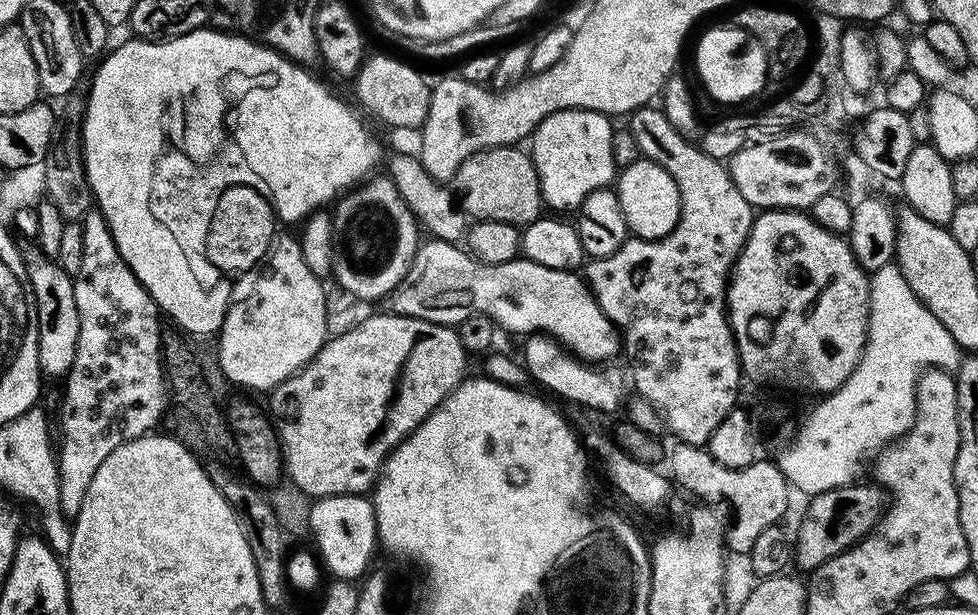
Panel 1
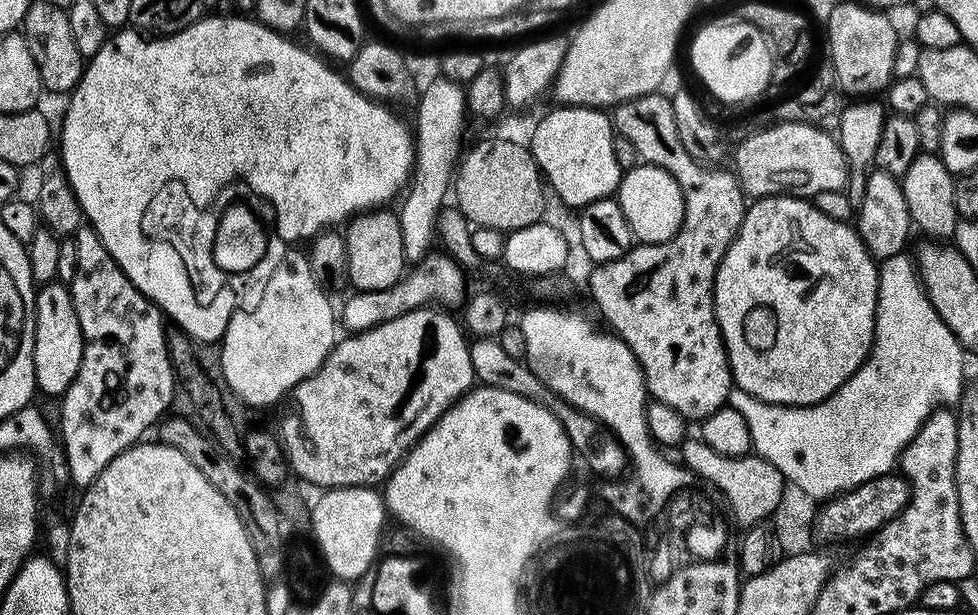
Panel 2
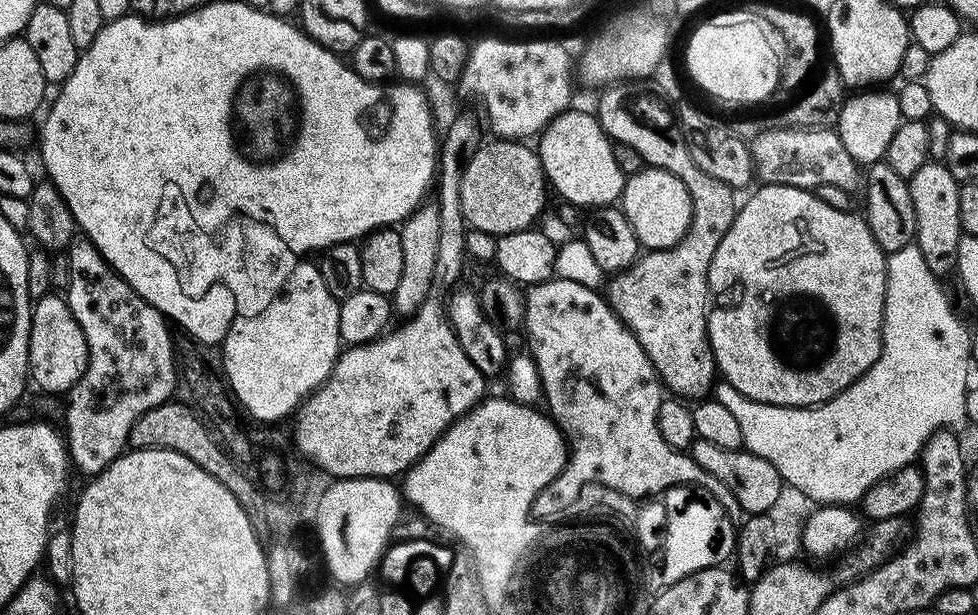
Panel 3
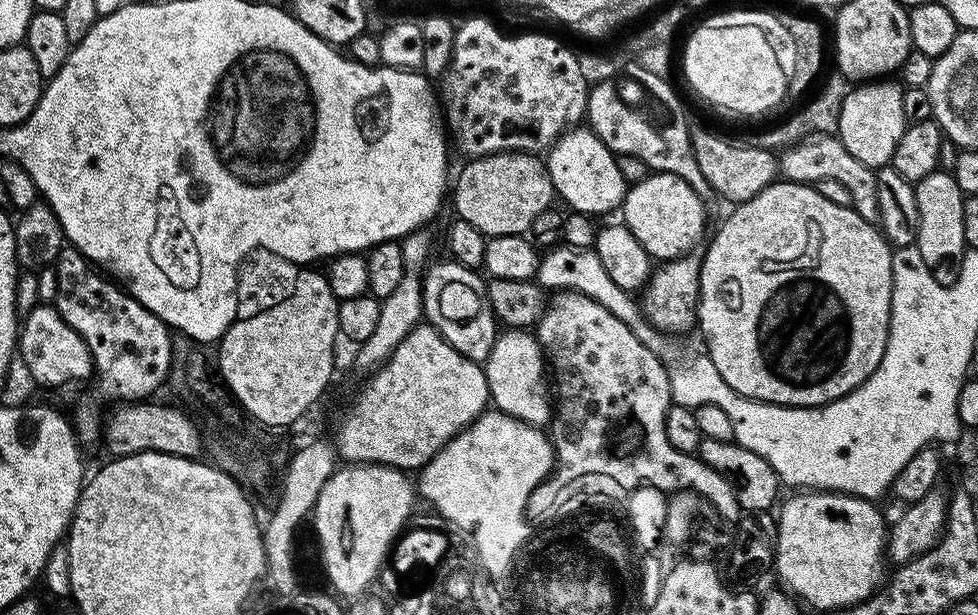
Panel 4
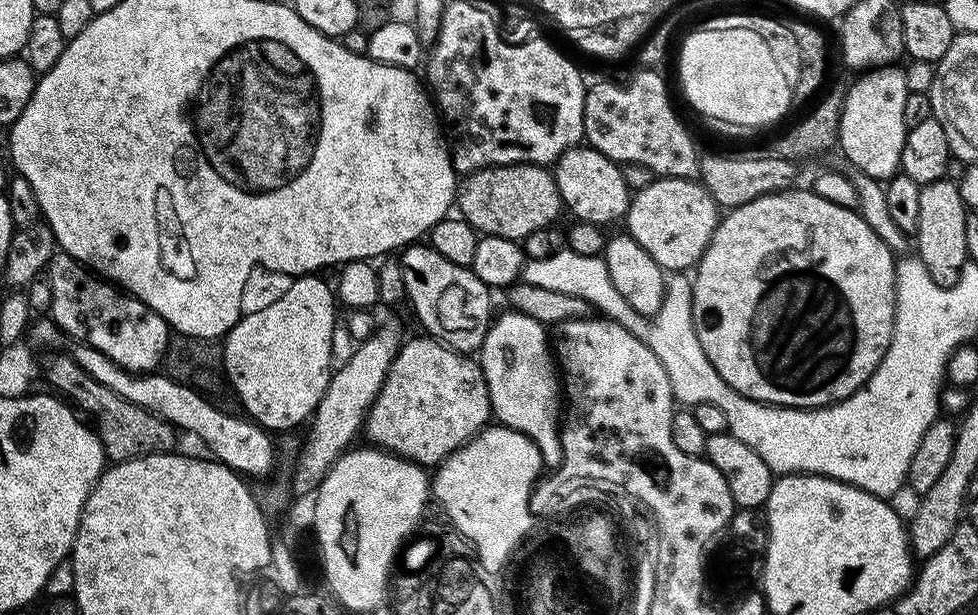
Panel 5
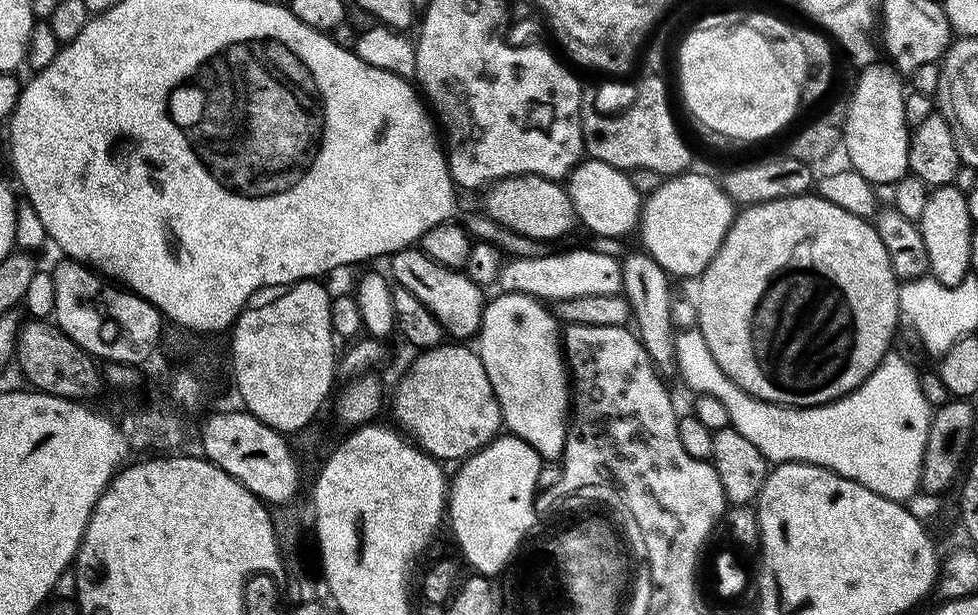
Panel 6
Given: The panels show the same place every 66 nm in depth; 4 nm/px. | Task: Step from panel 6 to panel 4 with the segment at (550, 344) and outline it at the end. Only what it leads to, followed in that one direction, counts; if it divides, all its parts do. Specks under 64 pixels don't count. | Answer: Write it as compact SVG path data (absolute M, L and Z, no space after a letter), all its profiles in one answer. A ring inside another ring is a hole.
M501 331L482 367L488 379L491 403L499 411L537 426L547 425L552 420L554 404L550 399L550 384L546 379L546 361L544 353L540 351L540 343L531 331Z

